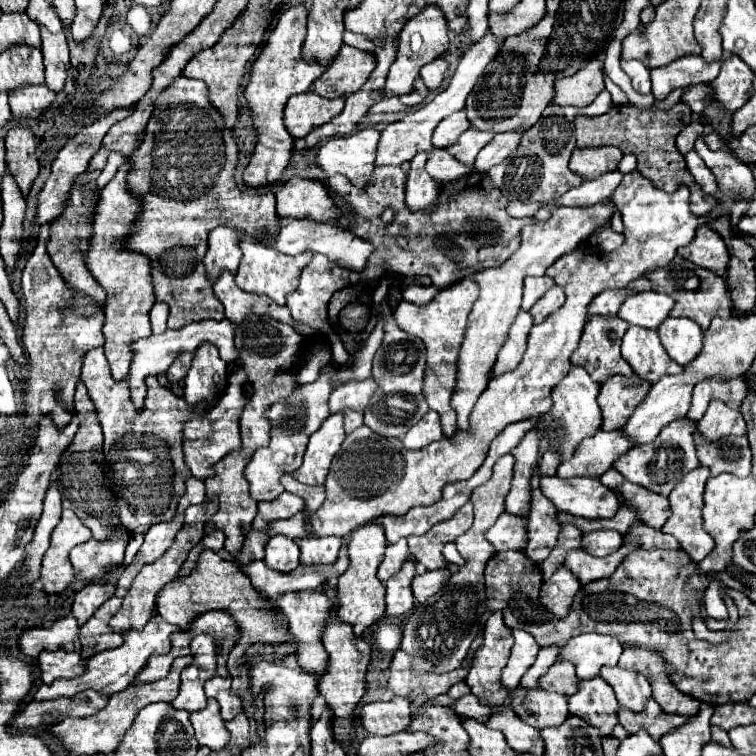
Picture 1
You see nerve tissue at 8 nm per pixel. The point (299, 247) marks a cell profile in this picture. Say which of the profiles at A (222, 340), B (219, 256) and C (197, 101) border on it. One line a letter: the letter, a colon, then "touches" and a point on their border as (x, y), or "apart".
A: apart
B: apart
C: touches (274, 235)

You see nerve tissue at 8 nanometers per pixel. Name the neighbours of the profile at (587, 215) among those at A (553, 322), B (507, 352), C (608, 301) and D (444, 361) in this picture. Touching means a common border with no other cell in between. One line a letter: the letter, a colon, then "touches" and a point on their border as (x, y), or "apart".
A: touches (474, 406)
B: touches (503, 343)
C: apart
D: touches (458, 353)

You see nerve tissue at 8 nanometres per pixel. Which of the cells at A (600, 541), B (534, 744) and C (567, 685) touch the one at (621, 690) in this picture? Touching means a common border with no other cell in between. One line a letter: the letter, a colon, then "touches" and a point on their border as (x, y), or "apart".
A: apart
B: apart
C: apart

